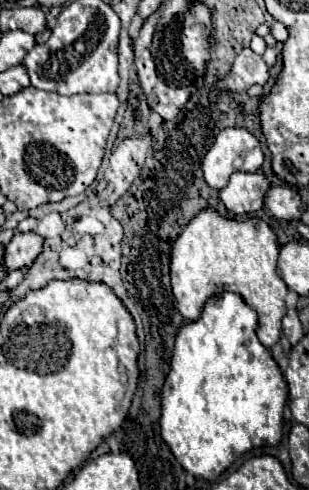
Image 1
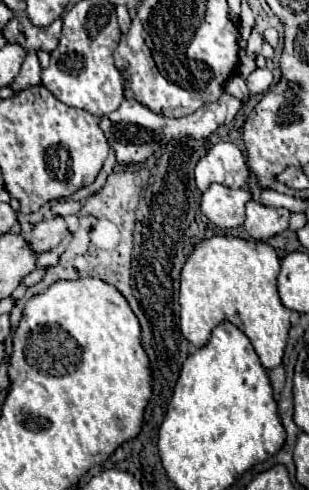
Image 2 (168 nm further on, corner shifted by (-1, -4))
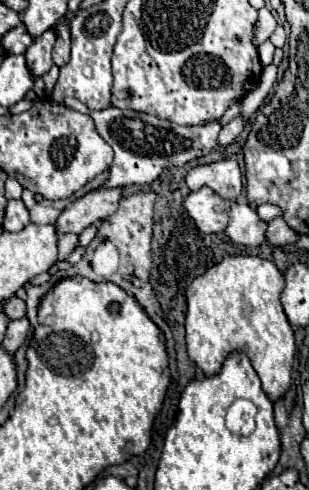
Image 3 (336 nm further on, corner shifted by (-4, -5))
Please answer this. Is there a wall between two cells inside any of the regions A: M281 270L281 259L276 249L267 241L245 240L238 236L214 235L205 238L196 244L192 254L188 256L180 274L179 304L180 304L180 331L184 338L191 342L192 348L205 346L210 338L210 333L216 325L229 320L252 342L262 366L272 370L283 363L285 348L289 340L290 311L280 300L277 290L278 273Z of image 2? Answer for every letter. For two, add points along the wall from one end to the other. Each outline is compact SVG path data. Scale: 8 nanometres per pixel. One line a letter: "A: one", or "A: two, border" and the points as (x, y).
A: one

